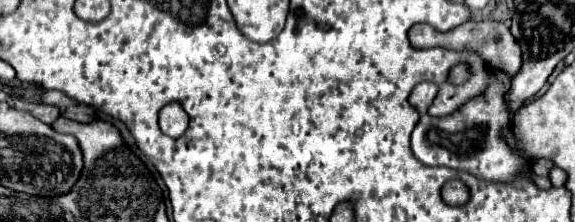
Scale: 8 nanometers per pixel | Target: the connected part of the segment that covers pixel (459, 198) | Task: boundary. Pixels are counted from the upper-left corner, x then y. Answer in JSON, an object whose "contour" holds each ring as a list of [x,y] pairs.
{"contour":[[[452,179],[452,181],[444,183],[442,199],[448,205],[464,205],[470,199],[470,191],[468,191],[468,187],[460,179]]]}

